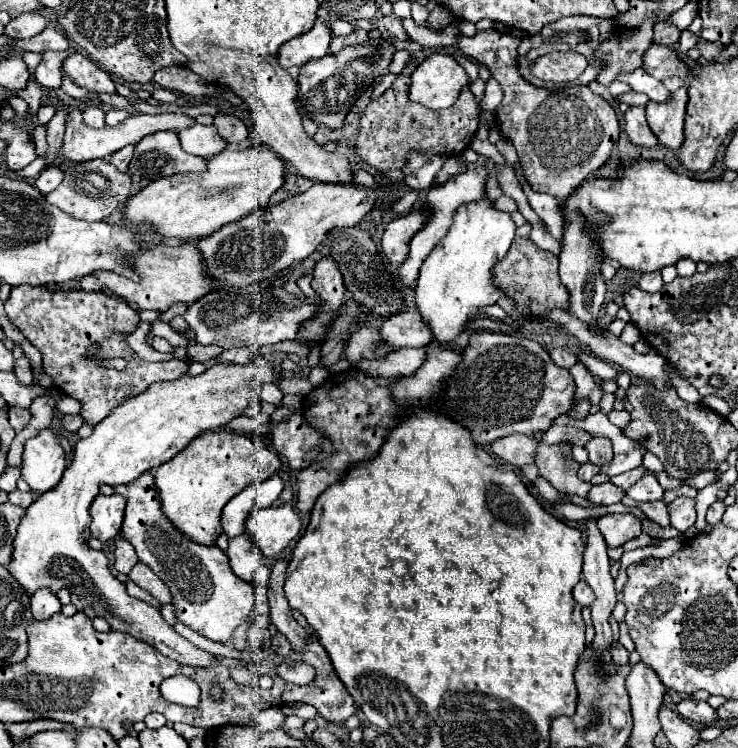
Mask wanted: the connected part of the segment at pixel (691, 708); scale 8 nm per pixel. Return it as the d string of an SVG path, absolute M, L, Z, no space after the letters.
M686 698L676 706L676 710L686 720L692 720L692 722L698 722L698 724L712 724L712 722L718 720L718 712L708 702L696 702L696 700Z

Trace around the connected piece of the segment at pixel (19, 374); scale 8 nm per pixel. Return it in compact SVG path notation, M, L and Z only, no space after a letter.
M20 358L14 366L14 374L16 380L22 382L22 386L30 386L32 384L32 370L30 370L30 360L28 358Z

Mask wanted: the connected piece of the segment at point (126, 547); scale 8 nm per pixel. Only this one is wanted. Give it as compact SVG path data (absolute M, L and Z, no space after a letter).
M116 538L114 546L116 546L116 550L114 550L114 568L122 574L128 574L130 568L138 562L134 546L124 538Z

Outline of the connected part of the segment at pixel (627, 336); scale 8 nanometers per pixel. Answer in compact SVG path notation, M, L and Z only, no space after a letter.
M628 324L628 326L624 328L622 336L620 336L620 340L626 342L626 344L630 344L630 346L634 346L640 338L642 338L642 334L640 334L640 330L638 330L634 324Z

